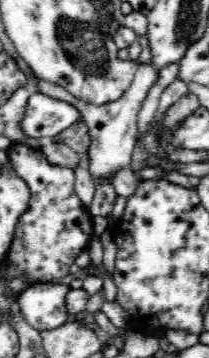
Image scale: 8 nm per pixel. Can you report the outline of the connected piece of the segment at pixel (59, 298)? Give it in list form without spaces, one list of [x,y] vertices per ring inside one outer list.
[[[38,283],[24,288],[18,296],[19,310],[26,322],[39,331],[58,328],[66,322],[66,294],[70,285]]]

